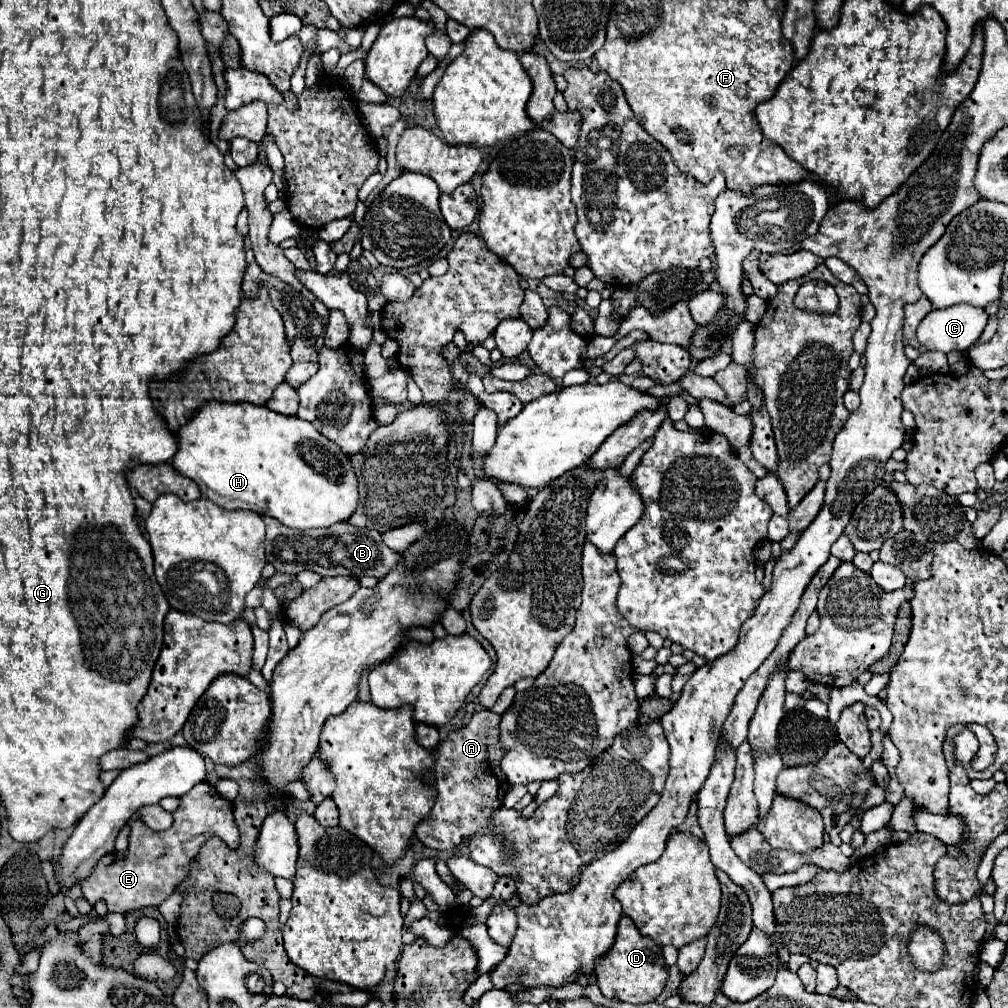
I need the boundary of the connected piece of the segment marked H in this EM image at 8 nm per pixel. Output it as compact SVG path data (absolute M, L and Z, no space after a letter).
M220 402L204 404L196 416L192 416L192 422L180 428L178 452L172 462L174 468L192 478L200 486L202 496L214 504L228 510L246 508L262 516L268 514L296 530L328 528L336 522L344 522L358 506L358 480L340 446L316 432L310 422L304 422L298 416L276 414L266 406Z

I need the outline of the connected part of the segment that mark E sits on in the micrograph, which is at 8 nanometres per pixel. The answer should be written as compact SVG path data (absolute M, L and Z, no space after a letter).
M200 782L180 798L180 808L174 812L174 824L168 830L154 832L140 819L130 822L128 850L118 860L116 854L108 854L100 860L96 872L80 884L84 898L90 904L104 900L108 912L120 914L144 906L158 906L190 874L192 860L210 836L222 838L232 850L240 846L240 832L234 822L230 802L212 794L208 782Z

